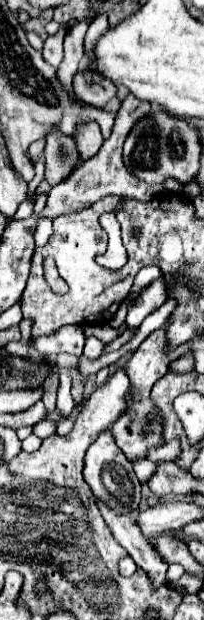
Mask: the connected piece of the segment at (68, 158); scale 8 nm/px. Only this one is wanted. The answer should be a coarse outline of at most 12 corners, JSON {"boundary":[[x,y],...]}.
{"boundary":[[51,130],[45,144],[45,180],[55,186],[79,160],[75,142]]}

